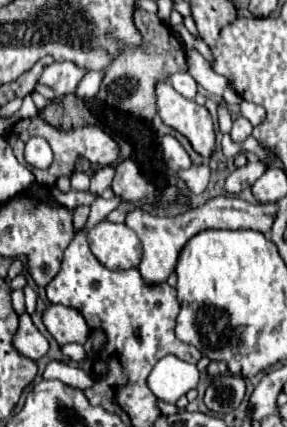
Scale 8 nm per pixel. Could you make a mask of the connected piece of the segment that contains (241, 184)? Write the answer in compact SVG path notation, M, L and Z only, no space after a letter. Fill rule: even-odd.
M254 160L254 162L248 162L246 166L238 168L236 172L232 172L228 178L226 178L226 192L228 194L240 194L244 188L252 186L264 172L266 172L266 164L262 160Z

